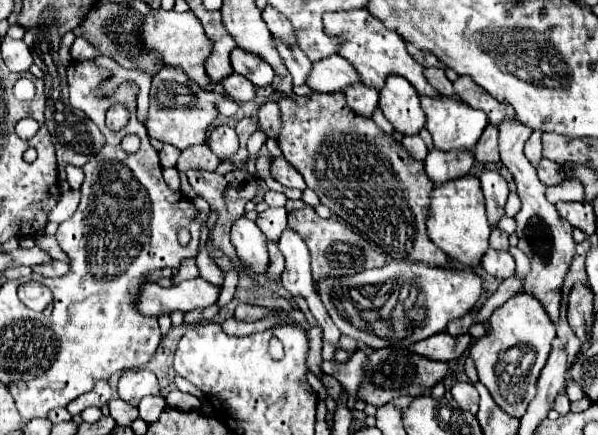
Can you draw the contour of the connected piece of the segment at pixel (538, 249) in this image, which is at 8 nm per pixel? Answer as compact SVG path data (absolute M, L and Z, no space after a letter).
M519 120L503 122L503 126L499 126L499 152L501 152L501 164L513 174L517 182L517 194L523 202L523 208L515 216L519 248L531 260L531 272L523 282L523 290L539 298L543 304L547 304L547 312L555 322L559 318L559 308L561 308L563 280L575 256L575 240L573 240L573 226L569 226L569 222L557 214L557 208L551 202L547 202L545 184L539 182L535 168L523 154L525 140L531 136L531 132L533 130L529 126L523 126Z

